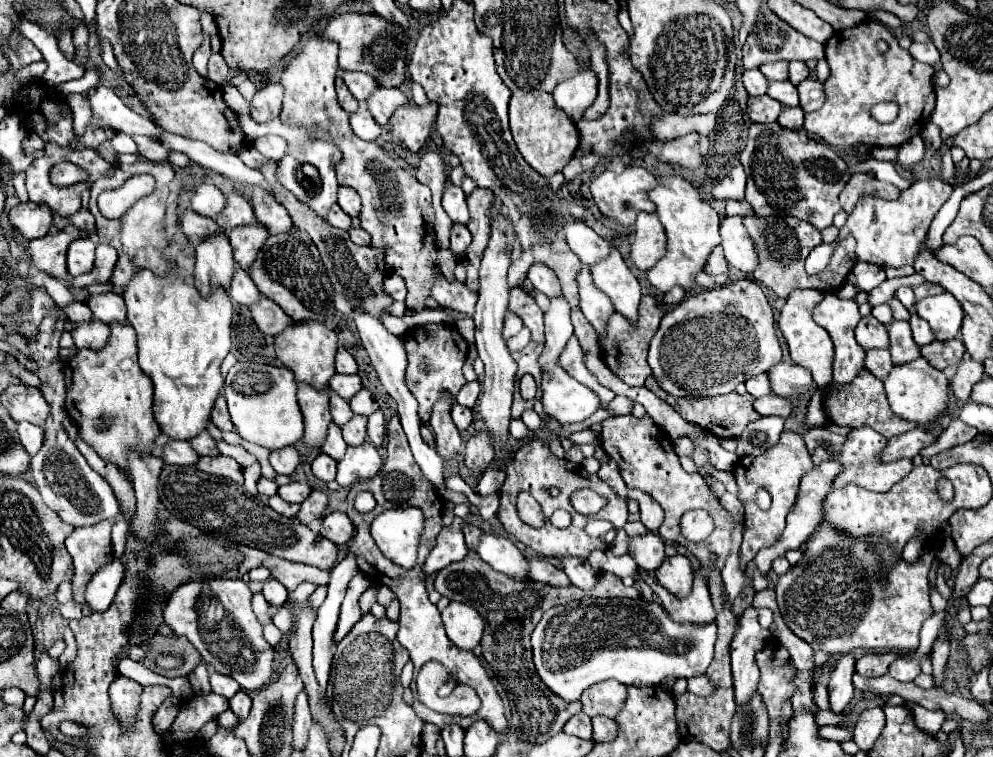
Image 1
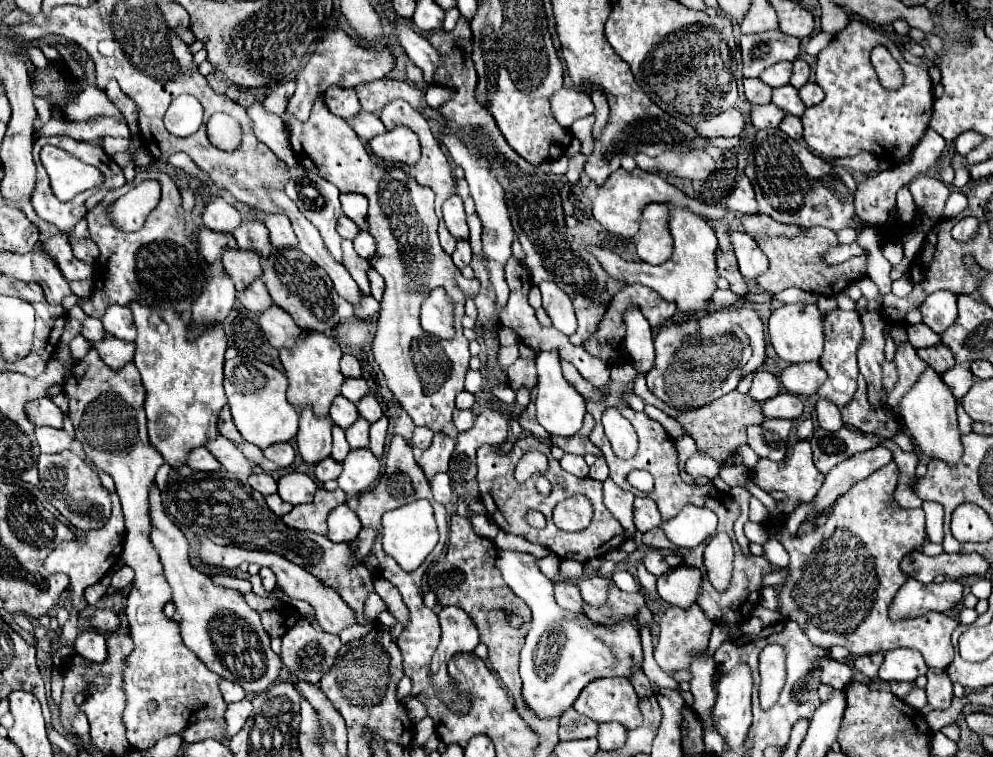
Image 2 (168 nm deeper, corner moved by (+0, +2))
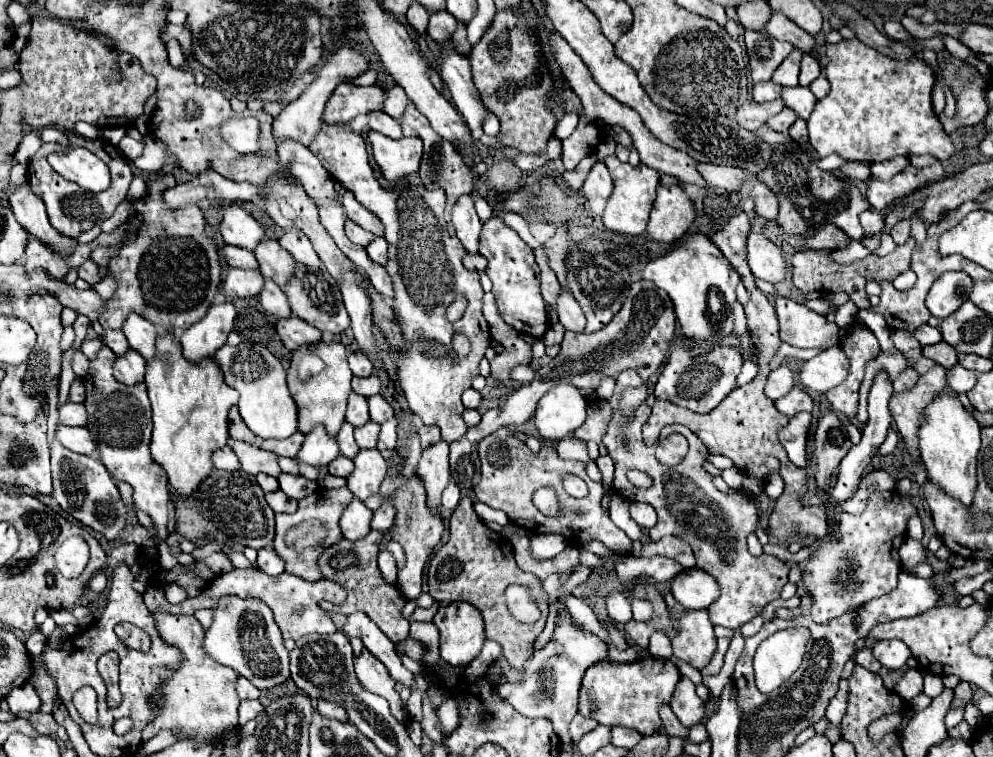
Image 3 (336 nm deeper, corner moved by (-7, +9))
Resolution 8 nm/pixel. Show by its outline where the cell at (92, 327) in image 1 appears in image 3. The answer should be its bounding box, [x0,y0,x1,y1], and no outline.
[114,349,146,385]

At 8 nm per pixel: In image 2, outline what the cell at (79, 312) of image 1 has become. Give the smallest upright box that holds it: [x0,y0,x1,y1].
[81,318,107,344]

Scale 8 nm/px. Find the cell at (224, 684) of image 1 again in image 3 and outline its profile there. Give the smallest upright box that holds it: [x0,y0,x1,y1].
[236,677,260,699]

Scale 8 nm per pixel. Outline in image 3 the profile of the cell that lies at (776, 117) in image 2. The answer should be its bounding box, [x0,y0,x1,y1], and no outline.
[768,107,796,131]

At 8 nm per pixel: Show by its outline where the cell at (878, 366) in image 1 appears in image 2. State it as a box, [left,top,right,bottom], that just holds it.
[883,362,899,392]

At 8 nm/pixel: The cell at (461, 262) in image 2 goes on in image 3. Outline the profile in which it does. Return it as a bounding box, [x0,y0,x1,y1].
[464,253,486,271]

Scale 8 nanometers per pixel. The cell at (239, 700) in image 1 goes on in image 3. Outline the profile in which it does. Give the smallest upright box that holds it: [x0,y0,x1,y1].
[238,701,264,727]

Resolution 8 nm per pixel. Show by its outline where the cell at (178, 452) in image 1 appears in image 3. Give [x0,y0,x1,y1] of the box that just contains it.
[212,445,240,471]

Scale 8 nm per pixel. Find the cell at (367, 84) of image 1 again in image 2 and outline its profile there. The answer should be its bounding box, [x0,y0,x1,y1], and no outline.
[357,80,423,114]

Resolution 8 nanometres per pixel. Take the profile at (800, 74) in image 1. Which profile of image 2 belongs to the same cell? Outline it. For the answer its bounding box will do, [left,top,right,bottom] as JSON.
[791,58,811,90]

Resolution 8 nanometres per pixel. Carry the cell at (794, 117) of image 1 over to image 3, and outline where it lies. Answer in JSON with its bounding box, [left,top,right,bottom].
[790,119,808,145]

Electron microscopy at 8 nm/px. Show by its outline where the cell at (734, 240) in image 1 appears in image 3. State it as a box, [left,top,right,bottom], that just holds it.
[748,231,786,283]

